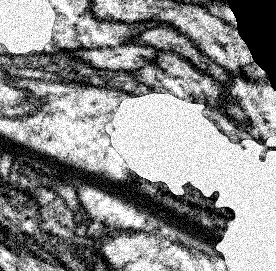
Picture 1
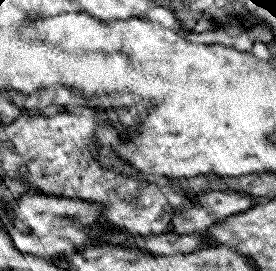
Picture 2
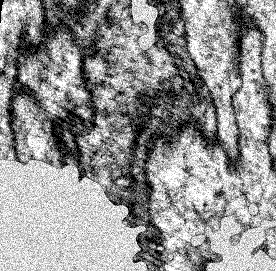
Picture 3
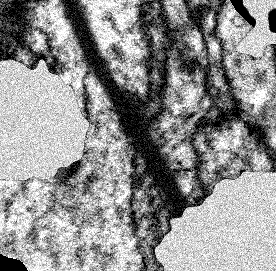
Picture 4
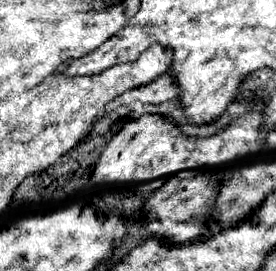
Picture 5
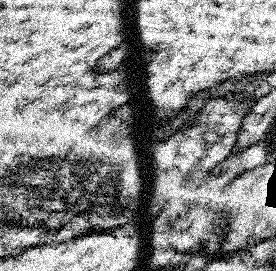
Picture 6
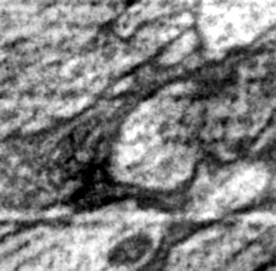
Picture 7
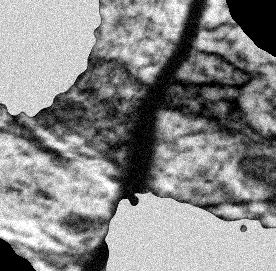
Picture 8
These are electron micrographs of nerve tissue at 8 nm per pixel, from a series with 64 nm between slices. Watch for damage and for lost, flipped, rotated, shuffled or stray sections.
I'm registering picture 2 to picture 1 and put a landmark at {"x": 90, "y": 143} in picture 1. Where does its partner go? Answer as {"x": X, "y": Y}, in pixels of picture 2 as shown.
{"x": 186, "y": 125}

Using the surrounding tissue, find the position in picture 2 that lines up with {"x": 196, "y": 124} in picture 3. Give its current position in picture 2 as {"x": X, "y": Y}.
{"x": 164, "y": 114}

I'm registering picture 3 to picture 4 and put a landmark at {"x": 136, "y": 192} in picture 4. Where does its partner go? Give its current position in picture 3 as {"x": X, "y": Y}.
{"x": 181, "y": 26}

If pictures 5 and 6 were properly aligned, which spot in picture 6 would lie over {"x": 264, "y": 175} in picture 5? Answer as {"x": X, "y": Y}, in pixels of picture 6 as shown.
{"x": 236, "y": 240}

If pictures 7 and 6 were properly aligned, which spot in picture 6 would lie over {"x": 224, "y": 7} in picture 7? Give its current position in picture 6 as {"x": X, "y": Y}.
{"x": 200, "y": 39}

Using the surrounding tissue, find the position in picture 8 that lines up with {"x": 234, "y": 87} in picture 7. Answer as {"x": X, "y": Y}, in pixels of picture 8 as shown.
{"x": 217, "y": 159}

